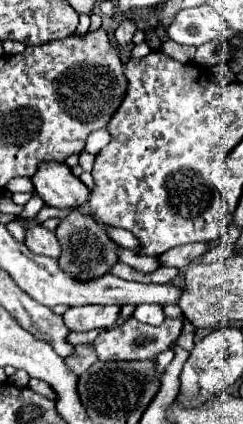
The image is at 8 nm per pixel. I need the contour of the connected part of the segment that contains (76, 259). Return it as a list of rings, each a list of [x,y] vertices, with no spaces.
[[[74,209],[66,219],[60,221],[60,225],[56,229],[56,237],[62,245],[62,257],[58,259],[58,265],[66,273],[74,275],[76,279],[82,279],[82,281],[96,279],[96,277],[108,273],[110,267],[118,261],[118,257],[116,257],[118,245],[106,235],[106,231],[100,223],[96,223],[92,217],[82,215],[78,209]]]

